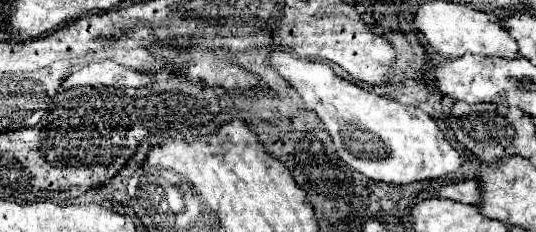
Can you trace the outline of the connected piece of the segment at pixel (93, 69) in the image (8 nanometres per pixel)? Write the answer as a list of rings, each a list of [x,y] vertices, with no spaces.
[[[102,61],[94,65],[84,65],[82,69],[74,69],[62,81],[62,89],[114,83],[122,83],[122,87],[144,87],[152,81],[154,77],[142,77],[142,73],[134,73],[130,69],[122,69],[122,65],[114,65],[114,61]]]

